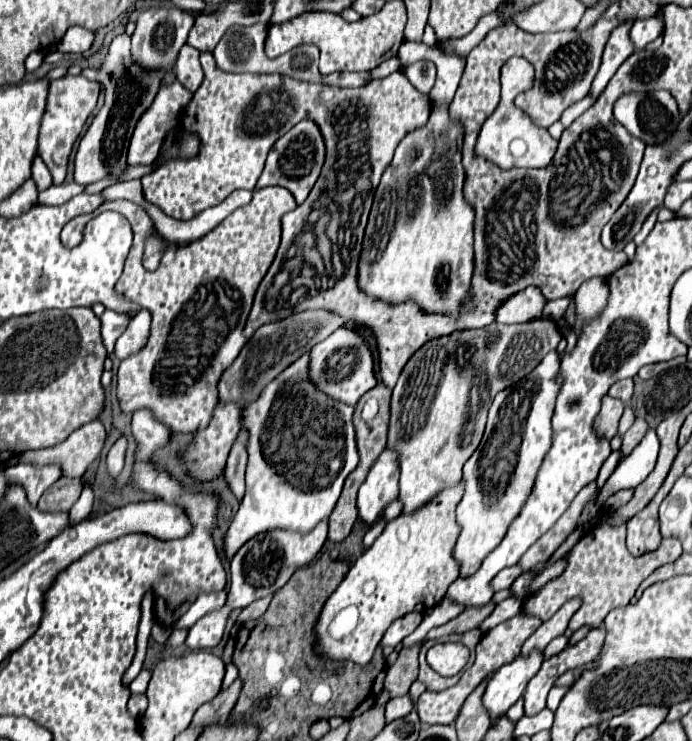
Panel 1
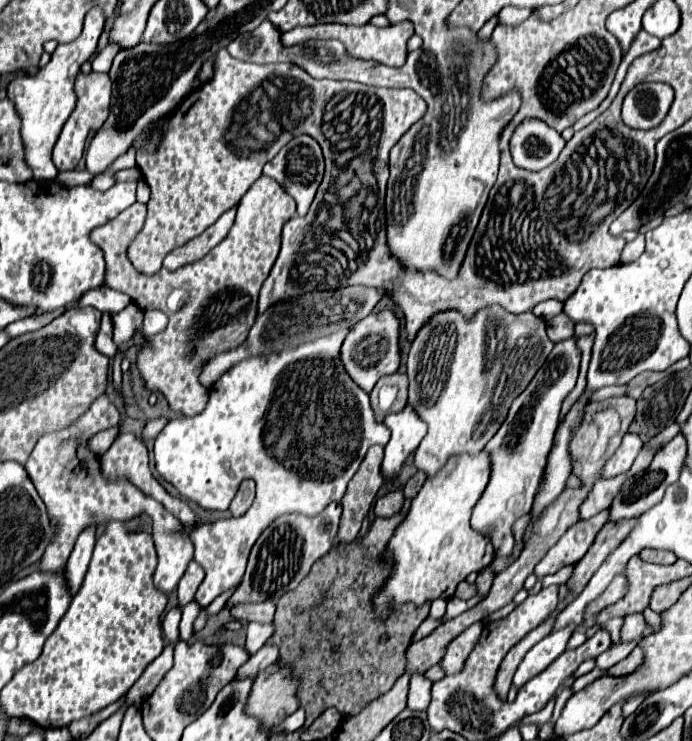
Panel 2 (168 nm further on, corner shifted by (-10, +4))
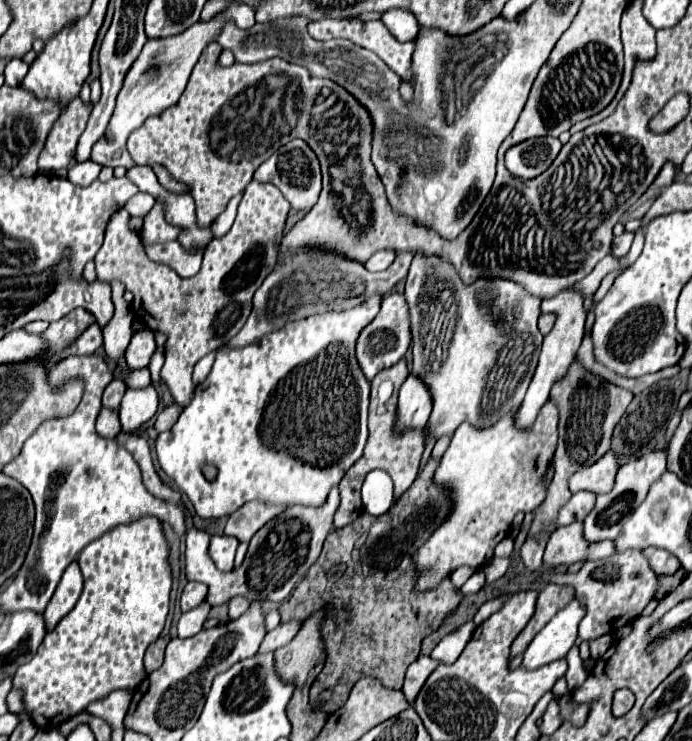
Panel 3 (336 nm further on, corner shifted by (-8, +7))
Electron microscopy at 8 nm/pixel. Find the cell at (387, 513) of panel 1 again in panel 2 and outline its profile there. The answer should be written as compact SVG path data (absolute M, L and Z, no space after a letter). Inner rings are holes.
M418 471L408 482L403 486L405 498L414 498L420 491L424 482L426 481L426 473Z

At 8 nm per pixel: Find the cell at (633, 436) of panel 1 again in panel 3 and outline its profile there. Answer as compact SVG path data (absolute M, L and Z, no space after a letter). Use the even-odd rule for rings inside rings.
M608 452L596 464L574 472L568 480L568 488L572 494L580 490L588 490L594 494L606 494L614 486L616 472L618 472L616 454Z

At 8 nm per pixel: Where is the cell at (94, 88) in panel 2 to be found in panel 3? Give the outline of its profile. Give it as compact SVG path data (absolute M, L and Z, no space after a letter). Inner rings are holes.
M74 98L60 120L54 124L46 146L38 158L38 166L44 172L54 172L60 168L68 168L70 160L74 158L74 150L78 144L80 134L86 128L92 104L84 104L80 98Z

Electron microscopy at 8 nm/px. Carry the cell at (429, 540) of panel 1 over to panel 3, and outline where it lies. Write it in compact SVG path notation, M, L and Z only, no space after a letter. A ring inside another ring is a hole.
M550 398L544 406L542 406L542 412L538 414L538 418L536 418L536 424L532 426L532 428L528 428L528 430L522 430L522 428L518 428L516 426L516 414L518 414L518 408L514 408L514 412L510 412L510 416L506 416L506 418L502 418L502 420L498 420L498 424L492 424L490 428L474 428L472 424L460 424L458 426L458 430L454 432L454 438L452 438L452 442L450 442L450 446L448 446L448 450L444 452L444 456L442 456L442 460L440 460L440 466L438 466L438 470L436 470L436 474L434 474L434 482L436 484L440 484L440 486L444 486L444 488L448 488L450 492L452 492L452 498L454 498L454 508L452 508L452 512L450 512L450 516L448 516L448 520L432 534L432 538L414 554L414 562L416 562L416 568L420 570L420 578L418 578L418 584L416 584L416 590L426 590L426 588L434 588L434 586L438 586L452 570L456 570L458 566L472 566L472 568L482 568L486 562L488 562L488 558L490 558L490 554L492 554L492 550L494 550L494 546L502 540L502 538L506 538L506 534L508 534L508 530L510 530L510 524L512 524L512 520L514 520L514 516L518 514L518 512L532 512L532 510L536 510L540 504L542 504L542 500L546 498L546 484L544 484L544 474L546 474L546 470L548 470L548 466L550 466L550 462L552 462L552 456L554 456L554 452L556 452L556 438L558 438L558 408L556 408L556 404L554 404L554 400Z

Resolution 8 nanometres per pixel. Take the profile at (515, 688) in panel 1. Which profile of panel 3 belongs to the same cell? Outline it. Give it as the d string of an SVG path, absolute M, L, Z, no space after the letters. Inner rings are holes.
M572 598L548 624L534 636L524 652L524 668L540 668L568 654L578 638L578 622L584 618L586 608L578 598Z

